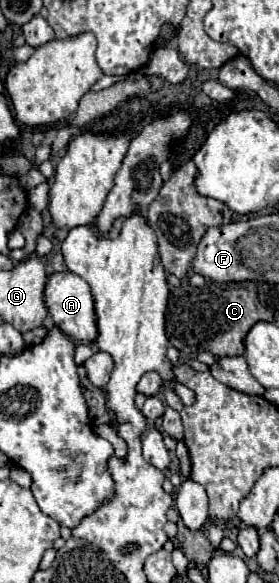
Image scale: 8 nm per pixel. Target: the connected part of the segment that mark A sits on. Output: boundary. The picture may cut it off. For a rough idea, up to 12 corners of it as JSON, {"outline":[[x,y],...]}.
{"outline":[[75,273],[49,275],[45,303],[77,341],[97,339],[91,287]]}

